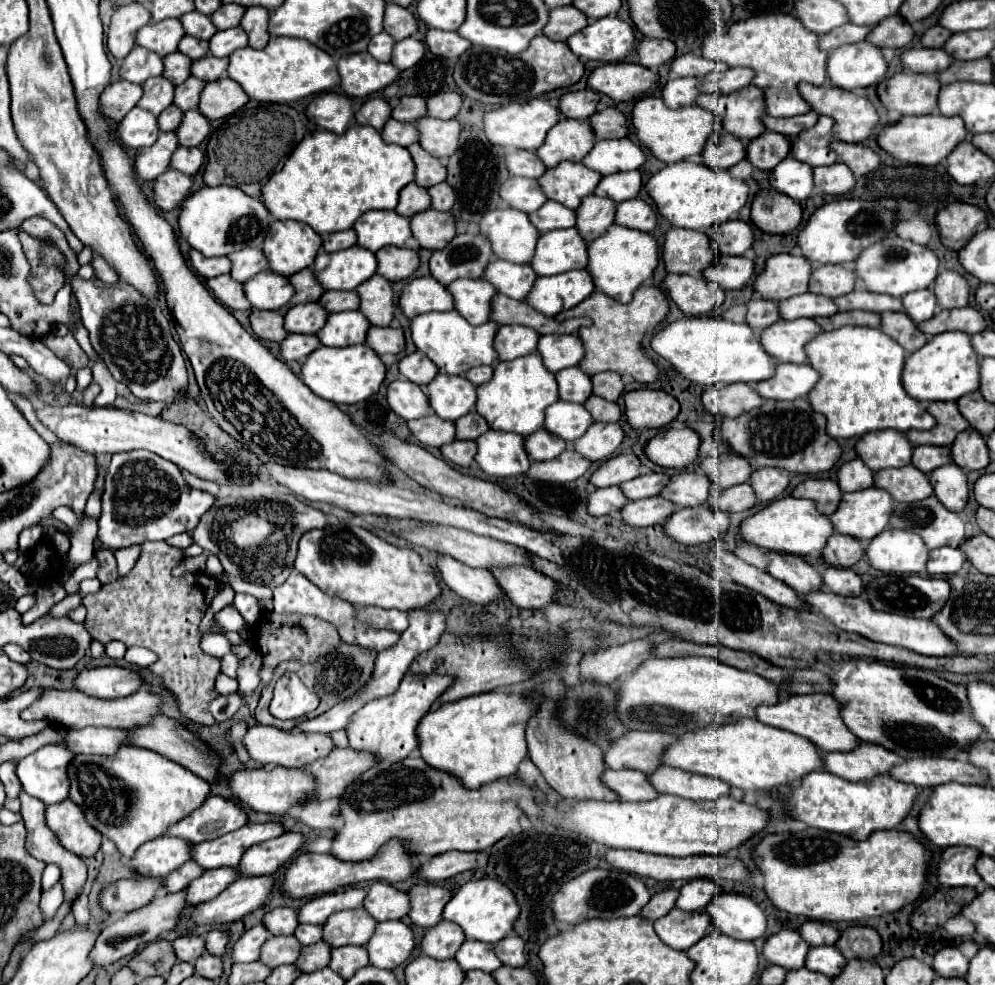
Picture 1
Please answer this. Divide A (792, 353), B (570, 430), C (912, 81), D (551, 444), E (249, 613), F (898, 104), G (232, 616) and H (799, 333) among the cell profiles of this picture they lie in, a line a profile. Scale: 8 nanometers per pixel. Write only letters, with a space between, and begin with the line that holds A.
A H
B
C F
D
E
G

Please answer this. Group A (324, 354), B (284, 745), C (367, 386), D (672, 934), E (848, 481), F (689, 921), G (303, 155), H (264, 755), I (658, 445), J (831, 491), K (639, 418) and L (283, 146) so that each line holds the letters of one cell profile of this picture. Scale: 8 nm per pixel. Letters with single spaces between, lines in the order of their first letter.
A C
B H
D F
E
G
I
J
K
L

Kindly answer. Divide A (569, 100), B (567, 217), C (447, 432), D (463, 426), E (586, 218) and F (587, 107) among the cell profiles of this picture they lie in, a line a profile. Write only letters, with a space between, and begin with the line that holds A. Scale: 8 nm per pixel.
A F
B
C
D
E

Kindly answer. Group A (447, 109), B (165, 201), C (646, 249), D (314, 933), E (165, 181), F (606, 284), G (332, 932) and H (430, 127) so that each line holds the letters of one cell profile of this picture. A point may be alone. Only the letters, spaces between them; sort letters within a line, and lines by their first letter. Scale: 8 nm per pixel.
A
B E
C F
D
G
H

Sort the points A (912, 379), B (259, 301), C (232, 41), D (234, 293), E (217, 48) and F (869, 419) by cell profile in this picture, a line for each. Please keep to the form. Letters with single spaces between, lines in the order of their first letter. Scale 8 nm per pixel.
A
B
C E
D
F

